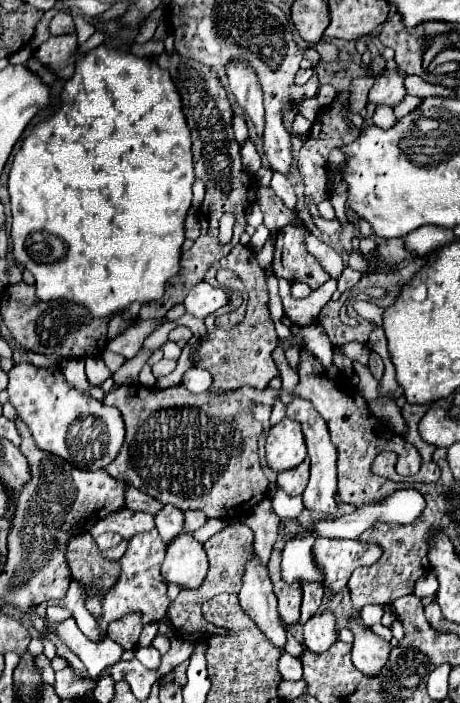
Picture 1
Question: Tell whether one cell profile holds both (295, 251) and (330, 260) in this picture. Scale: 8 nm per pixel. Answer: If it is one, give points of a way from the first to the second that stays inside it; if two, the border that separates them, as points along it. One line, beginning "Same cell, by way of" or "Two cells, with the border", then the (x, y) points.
Two cells, with the border (304, 228), (304, 245), (307, 247), (308, 253), (316, 258), (316, 261), (331, 276), (331, 279)

